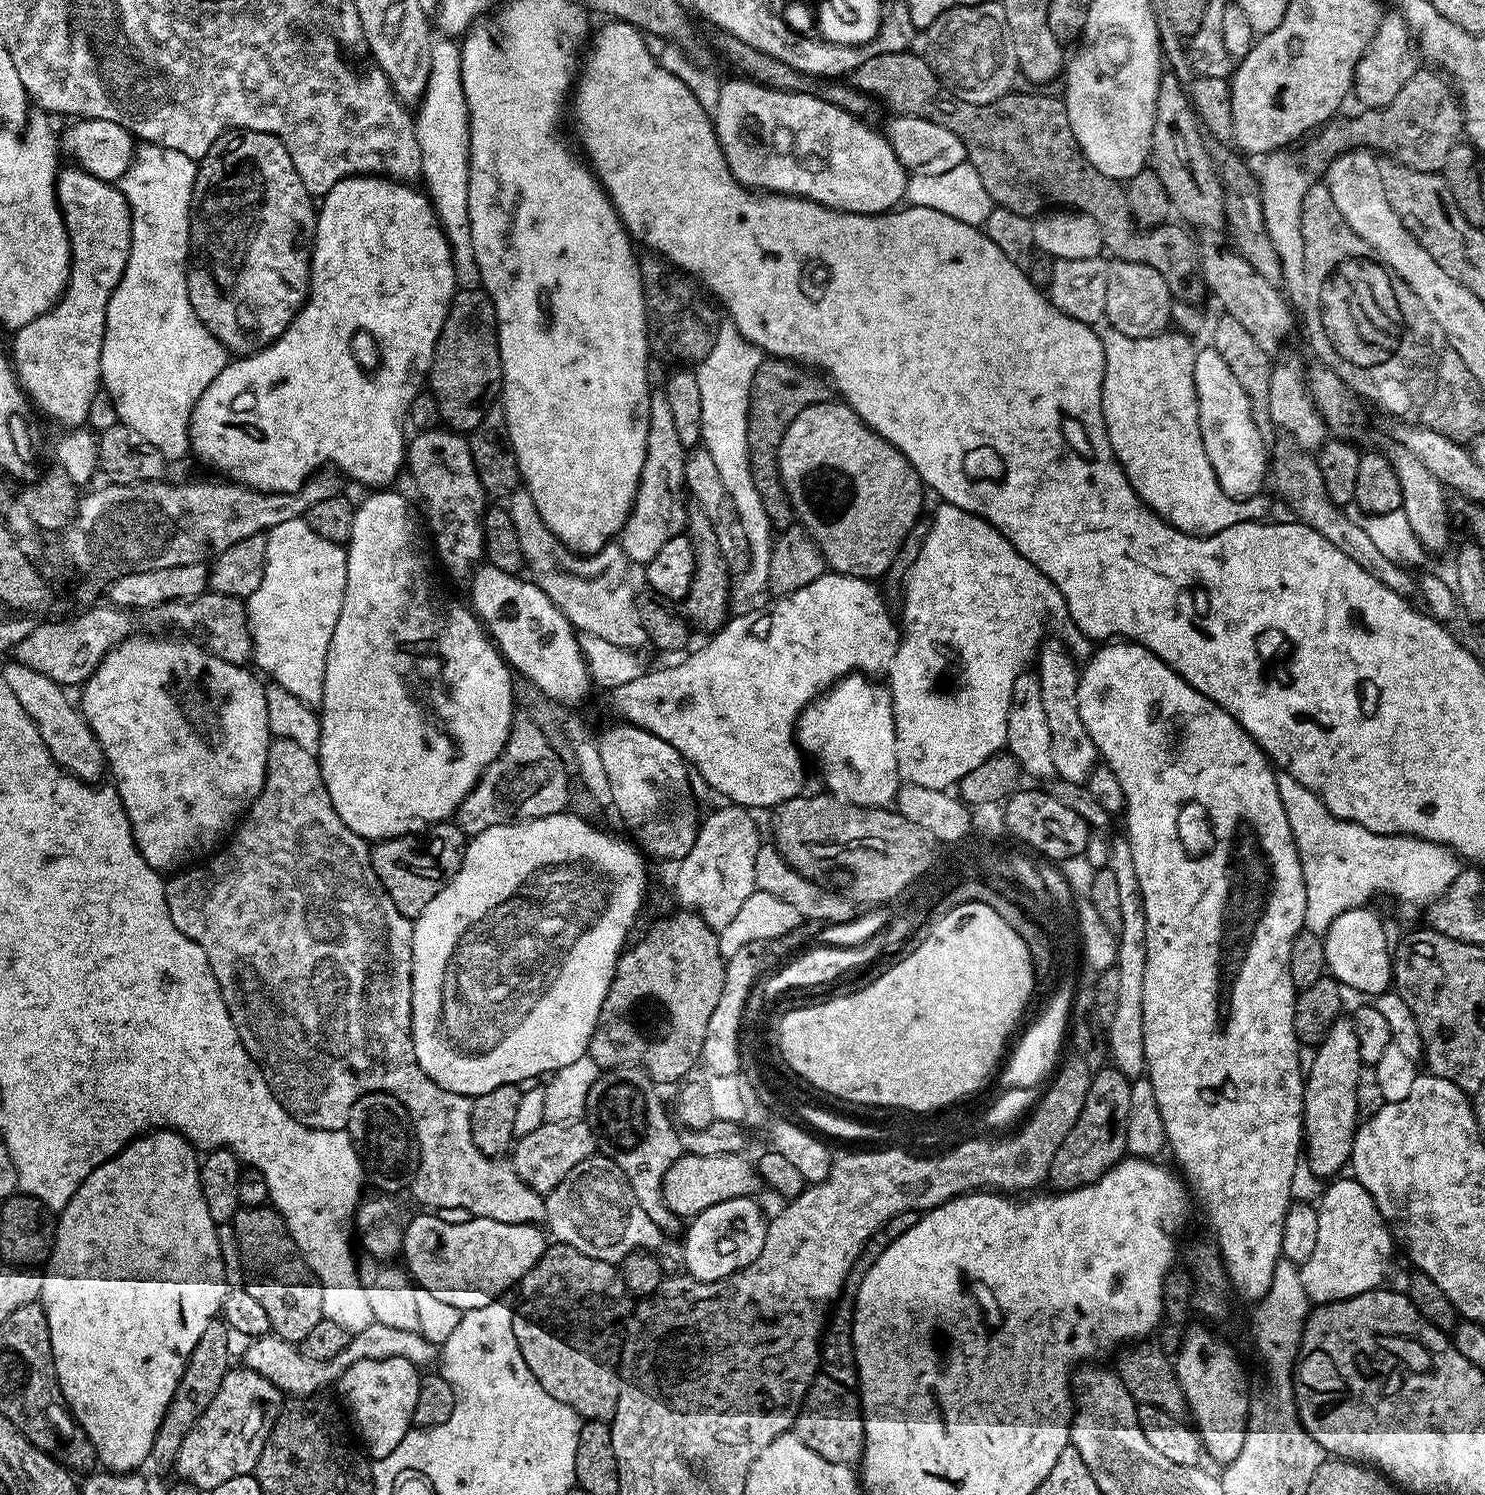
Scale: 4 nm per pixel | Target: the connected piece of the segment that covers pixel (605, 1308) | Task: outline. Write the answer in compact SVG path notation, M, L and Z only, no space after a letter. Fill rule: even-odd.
M549 1243L542 1258L520 1280L518 1293L520 1301L515 1301L512 1314L514 1338L518 1338L518 1350L530 1366L530 1374L538 1378L542 1390L550 1398L558 1398L570 1406L585 1421L611 1421L618 1406L618 1394L622 1383L622 1348L616 1343L620 1336L612 1332L624 1319L629 1319L634 1308L634 1300L626 1294L620 1269L613 1261L590 1258L569 1244Z

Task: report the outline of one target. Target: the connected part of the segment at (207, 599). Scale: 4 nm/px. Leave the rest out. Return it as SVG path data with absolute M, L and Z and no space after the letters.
M209 590L193 600L169 600L166 604L159 604L157 608L147 609L146 616L173 624L180 631L177 633L190 634L191 639L226 662L244 666L252 660L252 631L248 629L248 609L241 597L223 596Z

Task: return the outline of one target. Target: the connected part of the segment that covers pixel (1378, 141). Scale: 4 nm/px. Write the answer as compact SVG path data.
M1428 66L1414 73L1410 82L1398 90L1394 102L1384 108L1360 110L1349 120L1339 120L1316 134L1321 136L1313 135L1307 141L1308 149L1302 152L1302 160L1309 173L1323 173L1341 152L1349 151L1353 146L1367 146L1373 153L1404 164L1415 172L1440 172L1450 150L1454 150L1464 136L1464 113L1453 85L1439 71Z

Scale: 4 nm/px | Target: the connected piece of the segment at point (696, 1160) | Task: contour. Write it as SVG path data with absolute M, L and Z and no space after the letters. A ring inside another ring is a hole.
M735 1152L734 1154L706 1154L705 1156L689 1156L682 1154L674 1162L674 1166L670 1166L670 1170L666 1170L666 1178L664 1179L664 1201L677 1218L691 1218L702 1214L702 1210L706 1210L710 1206L718 1206L718 1202L730 1202L730 1198L749 1198L755 1197L756 1191L761 1191L762 1181L760 1175L756 1172L755 1163L751 1159L747 1160L747 1155Z

